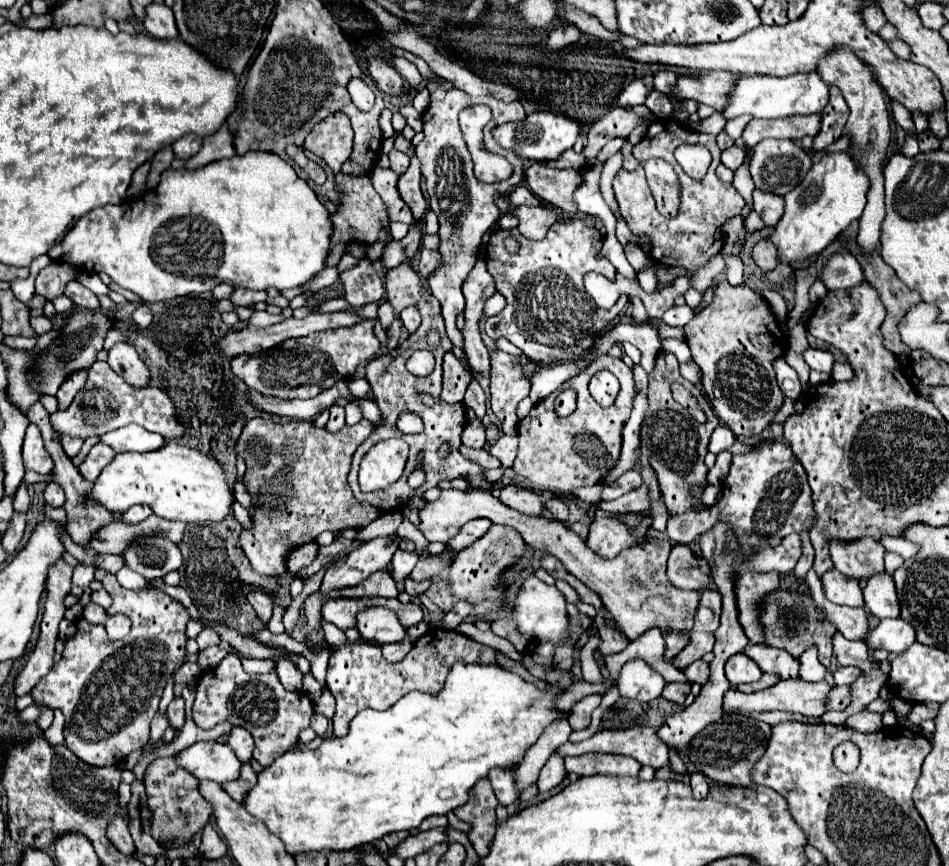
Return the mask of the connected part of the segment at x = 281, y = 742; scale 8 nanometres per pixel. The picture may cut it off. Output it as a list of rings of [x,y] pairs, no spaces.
[[[232,654],[226,656],[216,668],[206,670],[200,676],[198,686],[196,686],[196,700],[194,700],[194,706],[192,706],[192,720],[202,730],[210,730],[218,722],[224,722],[224,720],[230,720],[234,726],[246,728],[254,736],[254,742],[256,742],[254,758],[262,766],[272,764],[272,760],[276,760],[280,754],[284,754],[290,748],[294,748],[294,744],[298,742],[300,730],[308,728],[312,714],[314,714],[314,704],[312,704],[312,700],[306,694],[302,694],[302,692],[286,692],[282,688],[282,684],[280,684],[280,680],[278,680],[274,670],[268,672],[268,674],[246,674],[242,670],[240,660],[236,656],[232,656]]]

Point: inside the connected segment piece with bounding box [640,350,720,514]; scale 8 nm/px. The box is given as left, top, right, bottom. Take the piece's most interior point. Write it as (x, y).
(671, 441)

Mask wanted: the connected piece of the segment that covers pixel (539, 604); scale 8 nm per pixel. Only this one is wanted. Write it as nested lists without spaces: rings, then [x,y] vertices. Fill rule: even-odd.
[[[534,574],[528,576],[526,582],[522,584],[518,598],[516,598],[516,606],[510,608],[510,618],[514,618],[518,622],[522,636],[532,638],[532,640],[538,638],[538,642],[552,640],[558,646],[568,636],[568,616],[566,616],[564,596],[556,590],[556,586],[548,586],[548,584],[540,582]]]

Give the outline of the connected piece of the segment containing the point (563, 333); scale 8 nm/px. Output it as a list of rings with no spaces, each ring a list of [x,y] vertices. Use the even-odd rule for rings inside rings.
[[[572,220],[570,224],[554,224],[546,238],[528,240],[516,228],[496,230],[486,246],[488,272],[496,278],[498,292],[506,298],[506,308],[488,318],[484,324],[486,334],[492,340],[506,338],[514,346],[522,348],[532,362],[552,364],[552,362],[572,362],[586,354],[594,338],[618,316],[626,306],[628,296],[620,296],[610,310],[602,310],[584,290],[584,274],[598,272],[602,276],[616,276],[616,268],[598,258],[602,246],[602,236],[596,228],[588,228],[582,220]],[[514,236],[520,242],[516,254],[504,250],[504,238]],[[564,308],[580,308],[580,312],[564,314]]]

